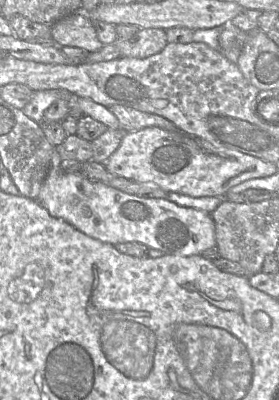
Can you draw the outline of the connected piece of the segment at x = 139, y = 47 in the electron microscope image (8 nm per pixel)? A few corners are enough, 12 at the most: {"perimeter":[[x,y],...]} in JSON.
{"perimeter":[[140,28],[115,42],[121,57],[147,58],[168,44],[166,30]]}

